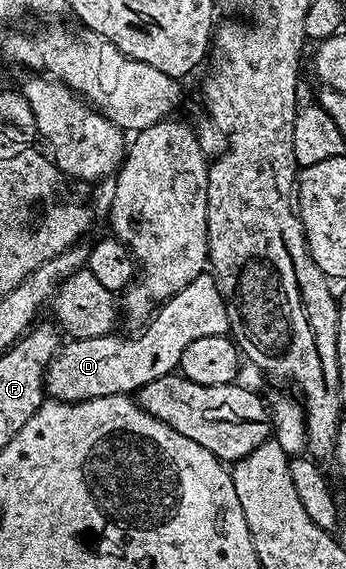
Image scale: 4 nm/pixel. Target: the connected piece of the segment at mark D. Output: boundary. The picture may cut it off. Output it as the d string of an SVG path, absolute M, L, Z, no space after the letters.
M209 272L195 276L195 280L187 284L187 288L175 292L175 296L171 296L161 307L158 307L157 313L150 318L148 326L138 334L141 334L138 338L116 338L116 333L110 332L98 338L66 341L45 370L45 388L48 397L59 402L82 402L116 394L133 396L138 390L151 384L151 380L159 380L163 376L174 373L181 365L181 357L187 344L192 344L194 340L199 340L203 336L229 334L227 308L217 287L217 279Z

